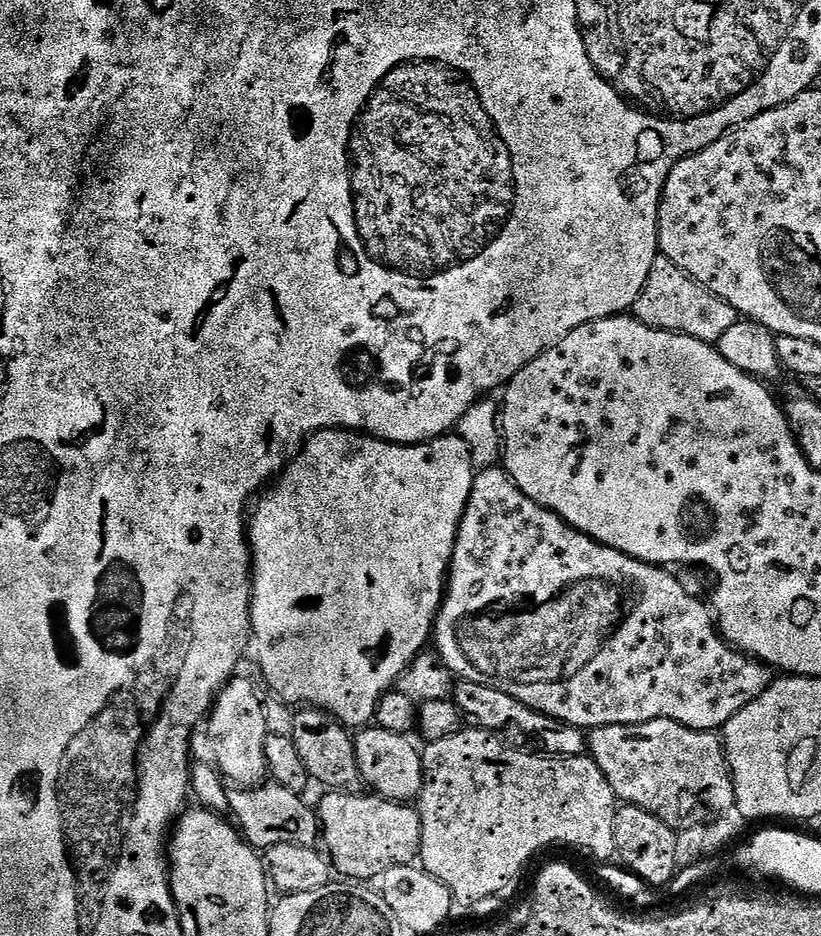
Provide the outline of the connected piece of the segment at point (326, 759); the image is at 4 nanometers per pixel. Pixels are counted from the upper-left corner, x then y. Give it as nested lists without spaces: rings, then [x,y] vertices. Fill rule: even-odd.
[[[300,710],[296,727],[290,731],[290,739],[296,743],[298,754],[306,766],[309,777],[322,782],[328,790],[356,790],[362,784],[359,760],[356,757],[356,741],[353,733],[339,720],[333,720],[326,712]]]

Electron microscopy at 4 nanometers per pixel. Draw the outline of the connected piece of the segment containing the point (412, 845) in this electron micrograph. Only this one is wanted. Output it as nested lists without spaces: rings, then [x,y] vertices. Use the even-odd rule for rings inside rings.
[[[360,794],[333,795],[336,797],[332,796],[327,801],[328,809],[322,812],[334,868],[336,863],[342,875],[372,882],[388,868],[400,868],[403,864],[413,863],[420,855],[420,835],[424,830],[419,811],[407,803],[385,800],[376,794],[356,795]]]

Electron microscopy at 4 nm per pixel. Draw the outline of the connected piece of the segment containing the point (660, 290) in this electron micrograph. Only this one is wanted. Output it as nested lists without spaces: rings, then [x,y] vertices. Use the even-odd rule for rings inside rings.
[[[673,267],[672,272],[654,270],[637,298],[634,315],[637,320],[664,332],[681,332],[683,336],[693,336],[702,342],[715,345],[736,324],[738,313],[722,298],[718,298],[708,288],[703,288],[697,280],[687,276],[682,269]]]

